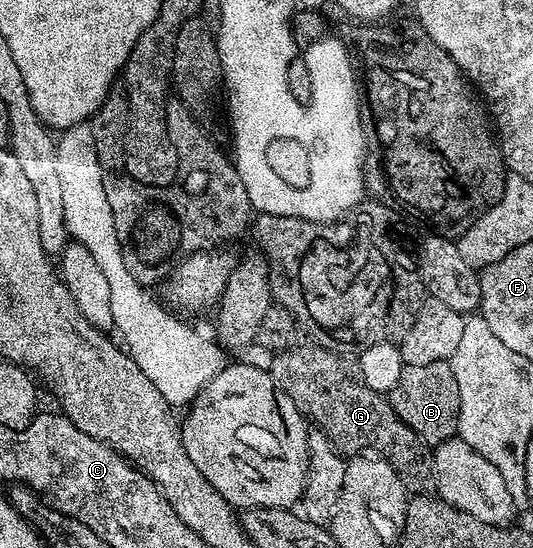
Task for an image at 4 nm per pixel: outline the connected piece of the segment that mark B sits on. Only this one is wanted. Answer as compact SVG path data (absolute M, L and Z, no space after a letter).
M449 361L403 365L400 379L389 391L388 400L395 415L431 447L437 447L457 434L460 387L456 387L456 375Z

